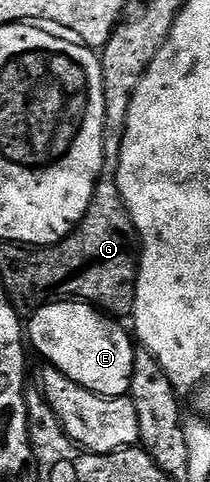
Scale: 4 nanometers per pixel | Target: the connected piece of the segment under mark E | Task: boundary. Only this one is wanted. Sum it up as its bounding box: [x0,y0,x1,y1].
[26,301,137,399]

